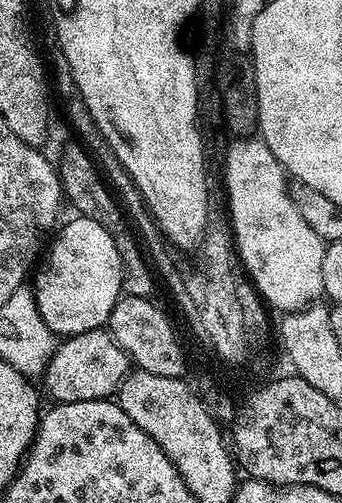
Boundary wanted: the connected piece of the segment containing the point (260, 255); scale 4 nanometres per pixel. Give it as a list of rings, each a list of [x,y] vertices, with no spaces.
[[[252,135],[248,141],[236,141],[228,149],[228,154],[224,157],[224,185],[228,188],[226,191],[226,209],[230,214],[231,230],[234,234],[234,248],[239,253],[243,270],[250,278],[252,284],[255,285],[257,293],[269,306],[280,309],[281,314],[294,313],[298,309],[306,309],[309,305],[321,300],[324,288],[322,287],[322,255],[326,242],[318,235],[314,235],[314,231],[306,224],[306,219],[302,219],[302,215],[298,215],[298,207],[294,207],[290,193],[290,181],[284,172],[284,168],[278,163],[278,159],[270,151],[270,147],[266,147],[266,143],[259,136]]]

